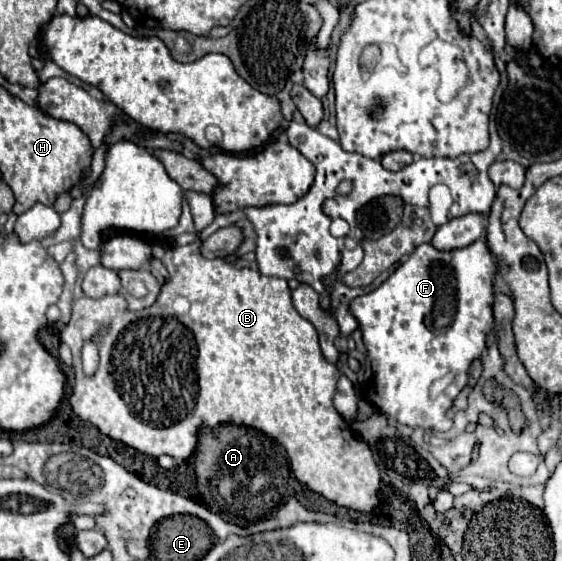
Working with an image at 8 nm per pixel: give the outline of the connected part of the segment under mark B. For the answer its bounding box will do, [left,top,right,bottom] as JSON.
[60,239,382,511]

